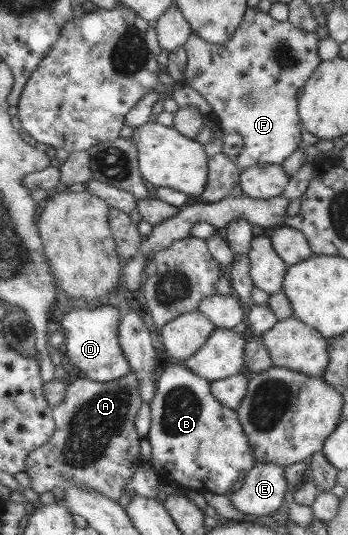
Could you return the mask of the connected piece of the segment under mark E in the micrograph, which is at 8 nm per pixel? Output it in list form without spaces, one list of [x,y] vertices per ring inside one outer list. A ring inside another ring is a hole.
[[[273,463],[256,464],[234,492],[229,499],[239,512],[257,517],[272,515],[288,492],[286,471]]]

